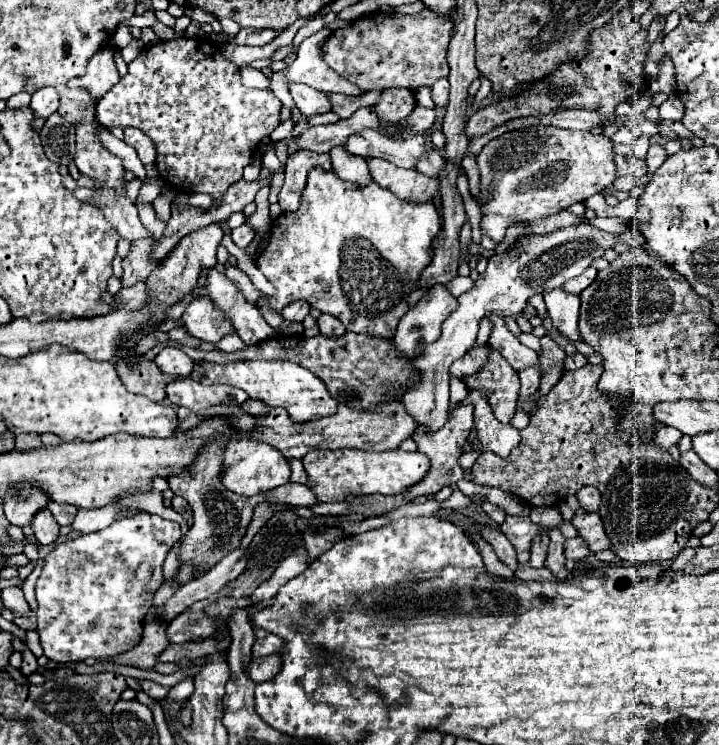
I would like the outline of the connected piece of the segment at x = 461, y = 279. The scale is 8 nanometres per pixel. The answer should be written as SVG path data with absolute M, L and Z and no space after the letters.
M457 276L446 284L446 287L454 297L461 296L464 292L470 290L472 286L474 286L474 280L469 276Z

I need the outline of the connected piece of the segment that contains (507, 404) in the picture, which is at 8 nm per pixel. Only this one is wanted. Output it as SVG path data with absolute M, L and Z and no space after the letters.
M488 348L488 352L492 352L492 356L488 356L488 364L484 364L476 376L468 376L468 380L462 382L468 390L484 390L496 420L508 424L516 412L516 398L520 390L518 372L500 356L500 352L494 348Z

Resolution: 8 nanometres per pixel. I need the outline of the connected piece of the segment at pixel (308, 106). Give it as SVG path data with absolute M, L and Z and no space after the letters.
M290 84L290 94L304 116L314 116L332 110L330 98L316 88L308 88L306 84Z

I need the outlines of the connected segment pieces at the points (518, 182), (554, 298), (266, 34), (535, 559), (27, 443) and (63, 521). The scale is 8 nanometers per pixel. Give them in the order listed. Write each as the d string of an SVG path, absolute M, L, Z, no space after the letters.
M528 126L522 130L506 132L500 138L490 140L476 156L476 162L480 170L480 194L474 200L480 204L482 210L480 230L498 244L504 240L506 228L510 224L550 216L566 210L574 202L584 202L592 194L612 186L616 174L612 140L608 136L596 136L582 130L560 130L552 126Z
M554 288L552 292L544 292L544 300L552 316L554 328L558 328L564 336L572 340L580 340L580 332L578 332L580 298L570 296L570 292L564 292L564 288Z
M242 28L236 34L236 40L234 42L240 44L240 46L264 46L264 44L272 42L276 36L278 36L278 32L272 30L272 28L262 28L262 30Z
M542 528L542 532L538 536L534 536L532 540L532 558L530 558L530 566L534 568L544 568L544 558L546 558L546 550L548 550L548 528Z
M20 434L16 436L16 450L36 450L42 446L42 440L38 434Z
M50 502L48 504L48 510L54 514L54 518L56 518L56 522L60 524L60 526L66 526L66 524L72 524L74 522L74 518L76 518L76 508L68 508L66 504L56 504L56 502Z

